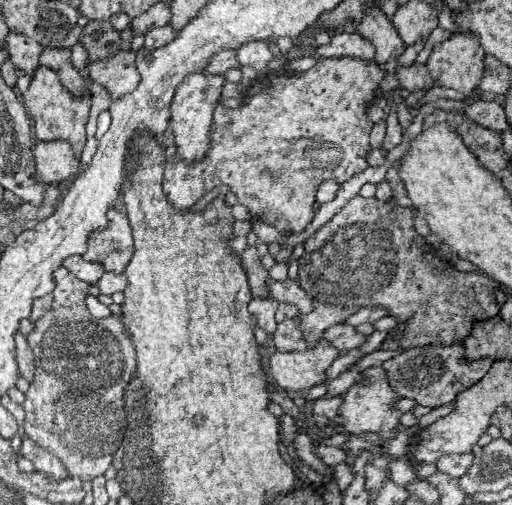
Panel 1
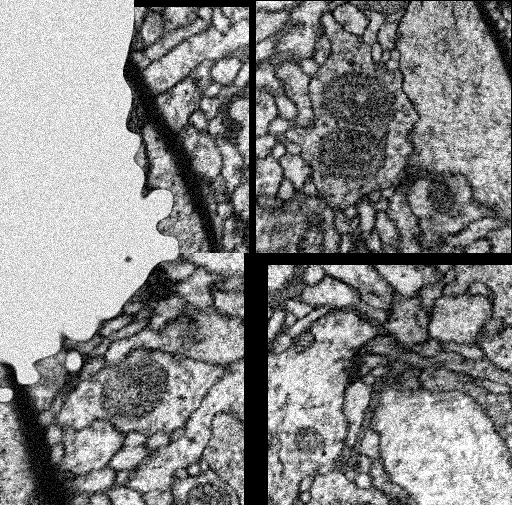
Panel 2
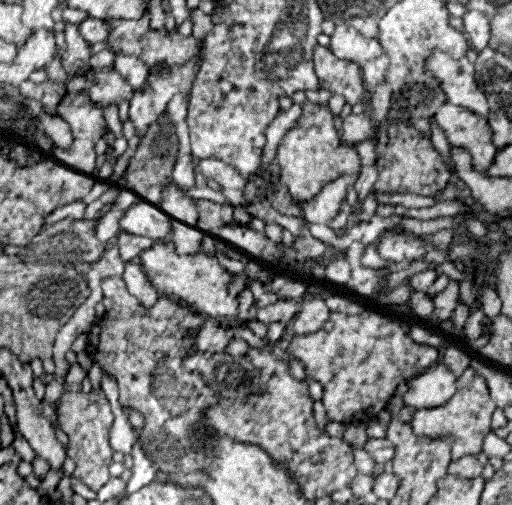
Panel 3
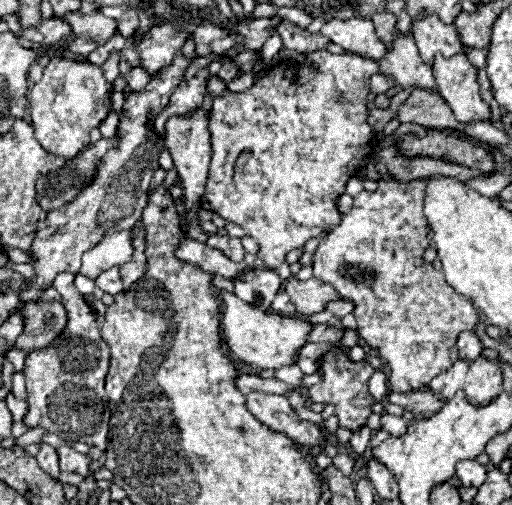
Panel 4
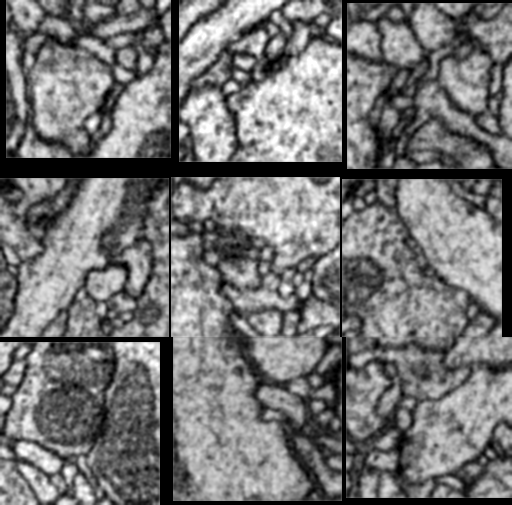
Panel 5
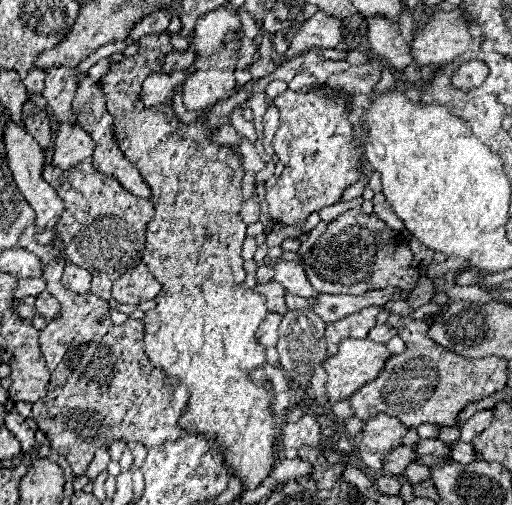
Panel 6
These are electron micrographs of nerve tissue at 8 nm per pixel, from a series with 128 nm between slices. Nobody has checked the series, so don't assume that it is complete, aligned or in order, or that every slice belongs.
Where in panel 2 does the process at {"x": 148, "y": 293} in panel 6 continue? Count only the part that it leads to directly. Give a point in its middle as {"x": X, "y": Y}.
{"x": 388, "y": 37}

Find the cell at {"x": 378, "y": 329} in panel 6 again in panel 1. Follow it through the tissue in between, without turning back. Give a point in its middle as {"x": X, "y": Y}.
{"x": 343, "y": 336}

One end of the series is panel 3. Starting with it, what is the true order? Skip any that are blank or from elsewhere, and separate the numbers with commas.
3, 4, 5, 1, 2, 6

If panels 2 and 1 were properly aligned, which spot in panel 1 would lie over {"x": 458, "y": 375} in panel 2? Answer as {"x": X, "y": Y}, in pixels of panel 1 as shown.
{"x": 450, "y": 107}

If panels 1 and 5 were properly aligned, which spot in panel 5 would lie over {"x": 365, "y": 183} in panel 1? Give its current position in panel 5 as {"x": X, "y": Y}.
{"x": 350, "y": 207}

